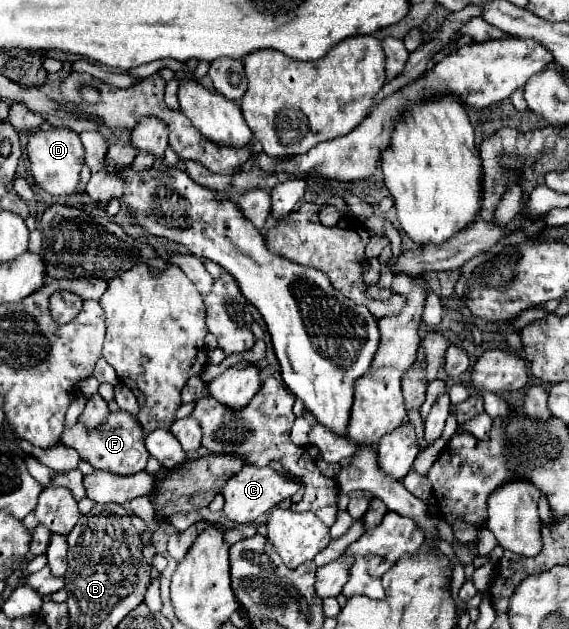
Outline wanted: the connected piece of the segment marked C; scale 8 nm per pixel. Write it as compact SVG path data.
M244 464L242 470L238 474L234 474L220 490L220 494L224 496L226 504L224 504L224 514L236 522L236 524L252 524L256 522L260 516L264 516L268 510L272 510L274 506L278 506L280 502L292 498L292 494L296 494L296 490L300 488L300 484L286 474L280 474L276 470L272 470L270 466L266 468L256 468L250 464Z

